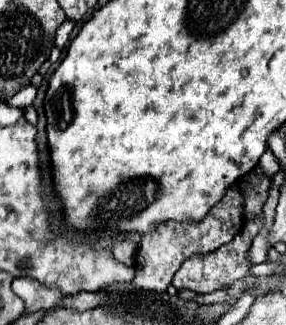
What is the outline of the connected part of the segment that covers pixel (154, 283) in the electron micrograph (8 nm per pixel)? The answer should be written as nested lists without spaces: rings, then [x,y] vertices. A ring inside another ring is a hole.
[[[234,184],[228,188],[228,192],[222,196],[222,200],[212,206],[212,210],[206,214],[204,220],[200,220],[200,222],[166,220],[166,222],[158,224],[158,228],[152,230],[150,234],[144,234],[140,240],[140,246],[138,246],[136,262],[134,262],[136,278],[132,280],[132,284],[142,290],[164,292],[168,288],[168,284],[172,282],[172,276],[176,274],[176,270],[180,268],[180,264],[186,258],[190,258],[194,254],[208,254],[208,252],[218,250],[222,244],[228,244],[242,226],[244,226],[242,192],[238,190],[238,184]]]

